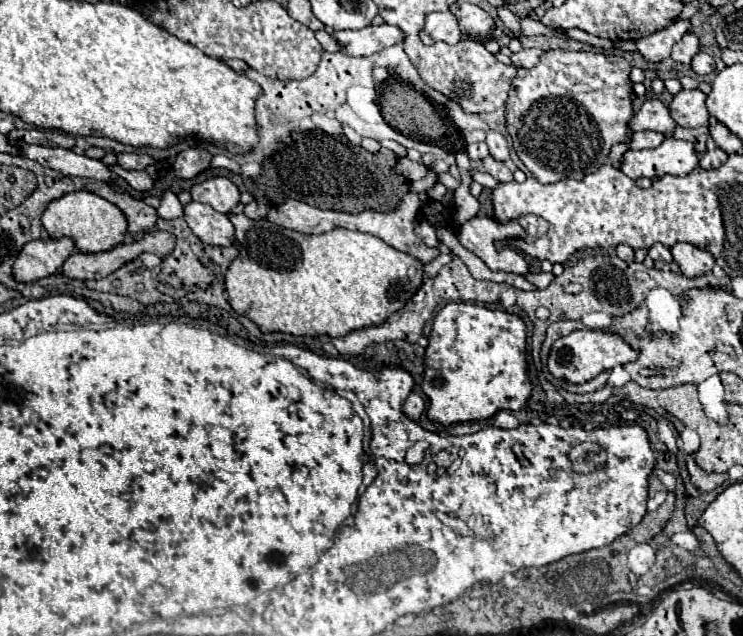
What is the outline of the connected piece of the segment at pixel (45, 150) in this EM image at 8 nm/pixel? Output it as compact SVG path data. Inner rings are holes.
M25 145L21 147L21 155L29 157L43 167L61 171L63 175L75 175L75 177L89 177L103 183L113 181L113 173L107 165L103 165L97 159L89 159L85 155L77 155L69 149L61 147L41 147L41 145Z

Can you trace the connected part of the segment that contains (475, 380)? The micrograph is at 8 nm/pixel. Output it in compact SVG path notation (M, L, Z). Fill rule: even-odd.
M447 303L435 317L433 333L425 349L425 371L421 389L429 397L429 421L451 425L461 421L483 421L497 411L519 411L531 395L525 361L525 323L503 309L487 309L475 303Z

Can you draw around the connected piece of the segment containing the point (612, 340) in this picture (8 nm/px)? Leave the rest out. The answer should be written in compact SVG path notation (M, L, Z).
M581 329L573 331L567 337L561 337L553 343L549 357L547 357L547 369L555 379L567 381L567 383L585 383L593 377L597 377L603 371L609 371L617 365L631 363L639 357L639 351L631 349L621 337L607 333L607 331L593 331L593 329Z

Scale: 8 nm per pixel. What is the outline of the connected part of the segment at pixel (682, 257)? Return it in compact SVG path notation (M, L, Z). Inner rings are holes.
M677 243L671 247L671 255L675 259L675 263L679 265L681 273L685 277L697 277L697 275L705 275L711 271L715 259L711 253L697 249L689 243Z

